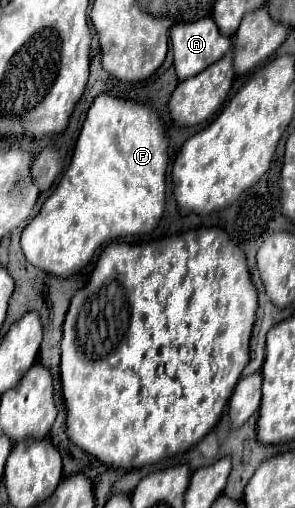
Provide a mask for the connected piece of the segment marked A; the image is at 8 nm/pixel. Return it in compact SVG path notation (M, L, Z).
M203 18L171 28L171 46L177 78L187 80L217 62L231 48L231 40L219 34L213 18Z

